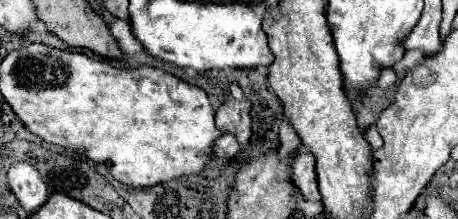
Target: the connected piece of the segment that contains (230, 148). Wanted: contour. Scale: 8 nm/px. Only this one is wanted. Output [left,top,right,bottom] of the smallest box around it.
[216,134,240,158]

